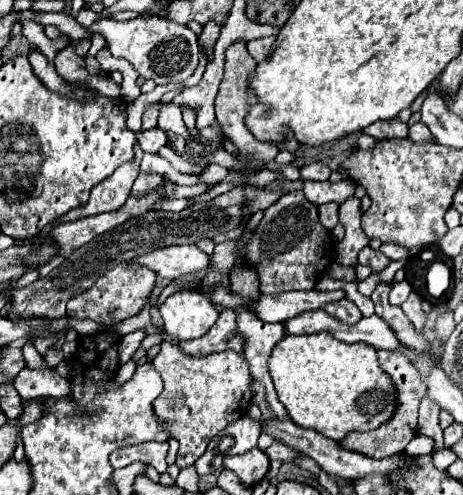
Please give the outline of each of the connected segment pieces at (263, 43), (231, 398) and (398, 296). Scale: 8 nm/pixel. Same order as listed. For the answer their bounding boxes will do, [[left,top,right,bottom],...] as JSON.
[[248,37,274,63],[152,341,252,467],[390,281,412,305]]

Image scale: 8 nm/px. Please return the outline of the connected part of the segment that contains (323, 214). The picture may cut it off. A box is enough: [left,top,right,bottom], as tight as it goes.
[318,203,338,231]

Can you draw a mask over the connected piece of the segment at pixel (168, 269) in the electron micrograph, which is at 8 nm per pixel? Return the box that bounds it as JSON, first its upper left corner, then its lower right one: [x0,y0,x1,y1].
[134,245,210,279]

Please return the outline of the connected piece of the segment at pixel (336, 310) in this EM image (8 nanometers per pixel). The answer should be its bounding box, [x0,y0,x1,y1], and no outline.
[324,299,362,325]

